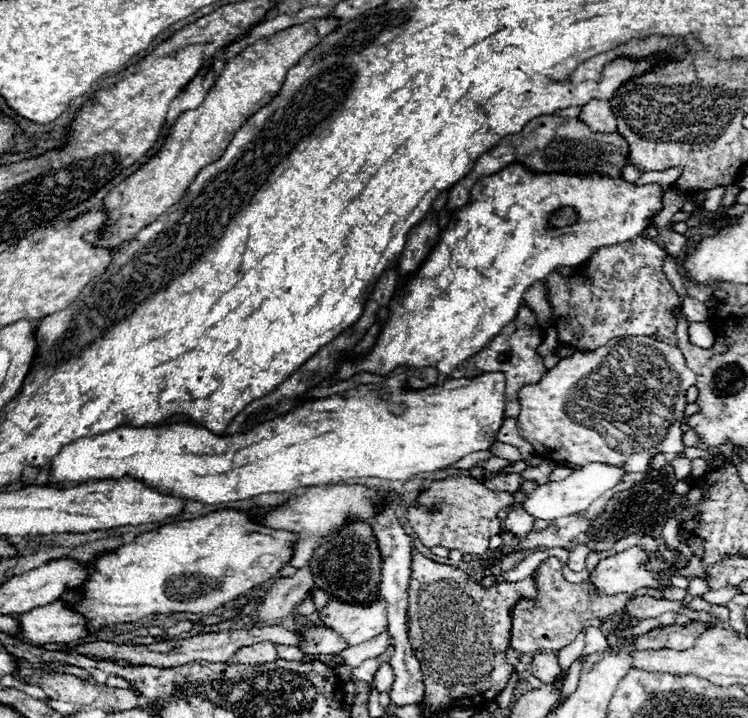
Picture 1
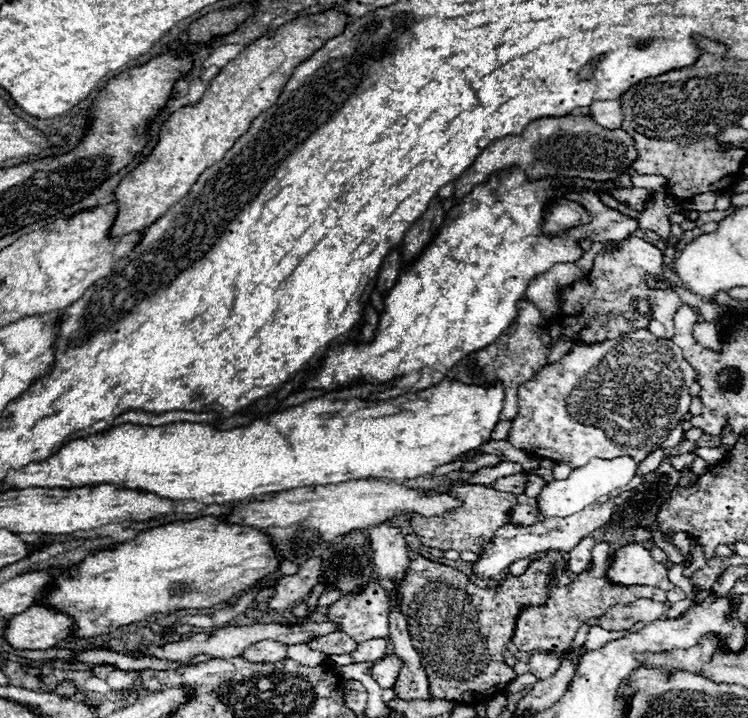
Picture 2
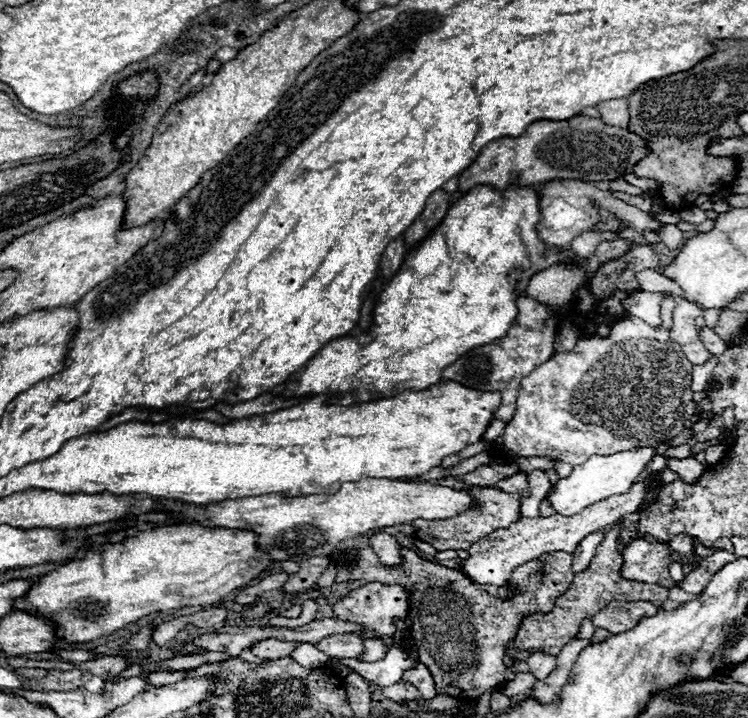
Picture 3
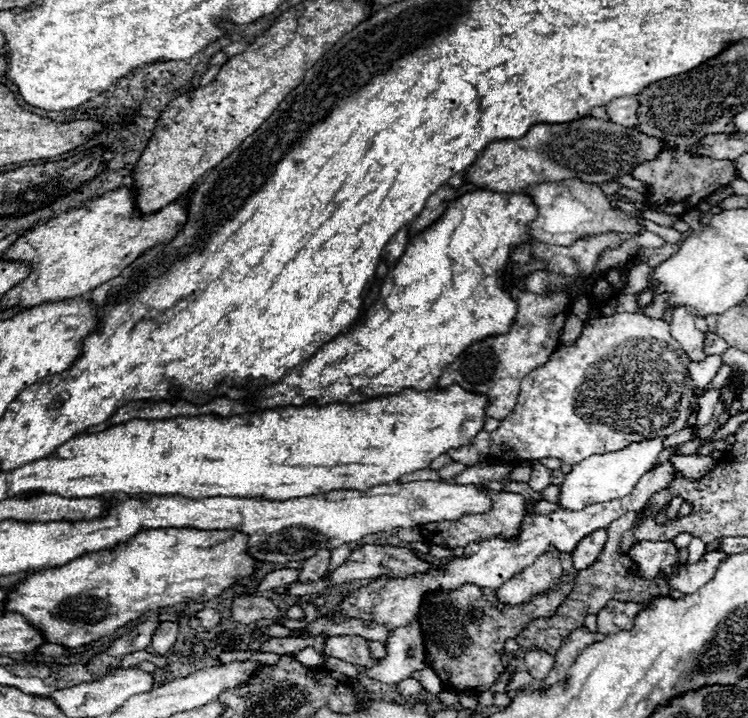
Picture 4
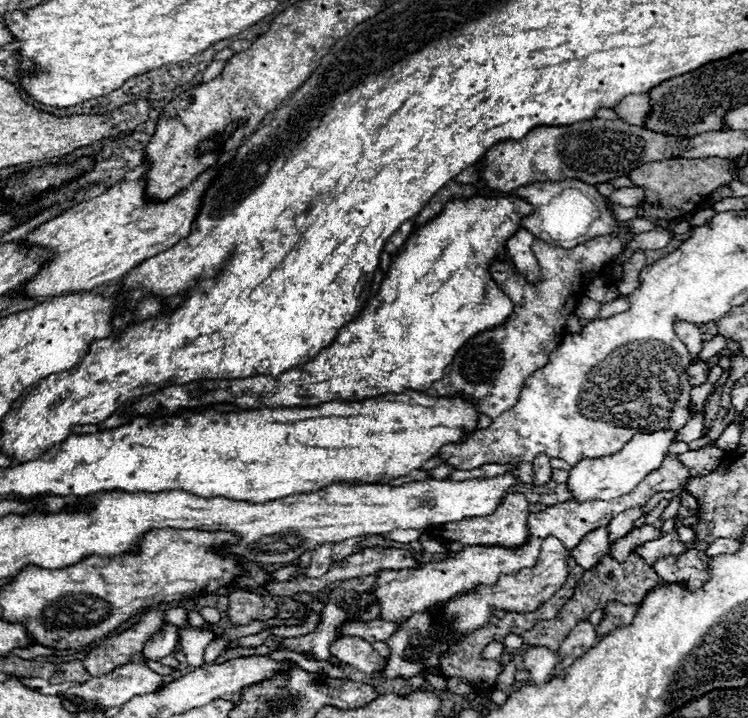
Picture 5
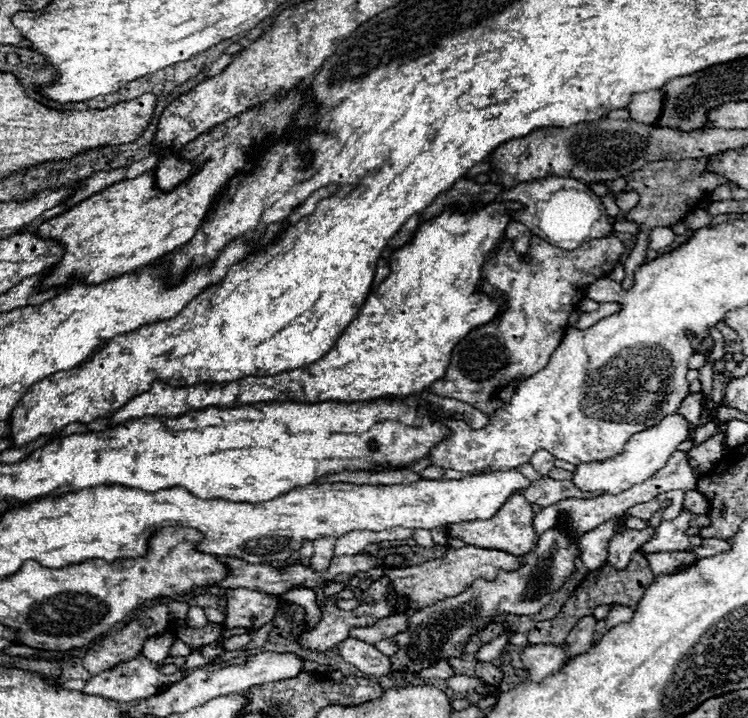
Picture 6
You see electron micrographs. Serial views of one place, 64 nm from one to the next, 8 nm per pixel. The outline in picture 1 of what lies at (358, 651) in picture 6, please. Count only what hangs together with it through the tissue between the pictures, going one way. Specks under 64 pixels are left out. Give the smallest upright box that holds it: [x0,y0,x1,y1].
[300,626,348,654]

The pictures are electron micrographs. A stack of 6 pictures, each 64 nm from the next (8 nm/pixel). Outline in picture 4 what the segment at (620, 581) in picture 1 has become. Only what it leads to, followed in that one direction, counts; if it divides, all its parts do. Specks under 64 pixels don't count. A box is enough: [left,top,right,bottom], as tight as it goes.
[628,540,678,580]

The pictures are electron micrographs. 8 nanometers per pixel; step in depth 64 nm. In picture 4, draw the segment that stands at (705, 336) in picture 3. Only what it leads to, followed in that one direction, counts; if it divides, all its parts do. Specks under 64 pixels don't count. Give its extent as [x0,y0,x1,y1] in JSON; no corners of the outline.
[704,332,730,356]

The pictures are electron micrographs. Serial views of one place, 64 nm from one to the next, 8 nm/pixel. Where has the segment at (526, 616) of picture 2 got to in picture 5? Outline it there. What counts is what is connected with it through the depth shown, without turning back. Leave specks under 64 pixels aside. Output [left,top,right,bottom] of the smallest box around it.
[522,506,662,652]

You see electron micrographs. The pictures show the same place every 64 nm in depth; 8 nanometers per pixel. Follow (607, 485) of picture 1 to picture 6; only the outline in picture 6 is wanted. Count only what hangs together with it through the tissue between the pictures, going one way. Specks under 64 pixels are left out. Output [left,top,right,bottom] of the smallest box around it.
[574,414,690,494]

